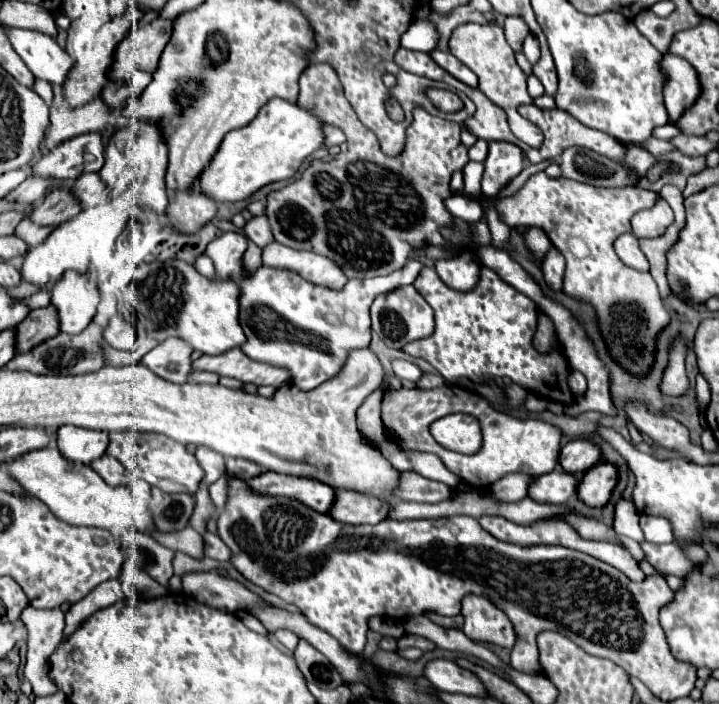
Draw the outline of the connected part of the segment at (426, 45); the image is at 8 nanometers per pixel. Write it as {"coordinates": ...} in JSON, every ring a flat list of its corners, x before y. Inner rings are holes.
{"coordinates":[[420,19,420,23,412,23,408,27,408,31,402,35,400,47,404,47,404,49,422,47,416,51,432,51,436,47,436,41,438,41,438,33,436,33,434,25,428,19]]}

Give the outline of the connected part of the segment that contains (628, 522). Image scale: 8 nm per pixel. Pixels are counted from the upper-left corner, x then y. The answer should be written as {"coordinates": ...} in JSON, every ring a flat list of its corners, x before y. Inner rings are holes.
{"coordinates":[[620,499,616,503,616,511,614,511,614,531,618,535,624,535,624,537,630,537,634,541,644,541,644,535,642,535,642,529,638,527,638,511,634,509,632,501,626,501,626,499]]}

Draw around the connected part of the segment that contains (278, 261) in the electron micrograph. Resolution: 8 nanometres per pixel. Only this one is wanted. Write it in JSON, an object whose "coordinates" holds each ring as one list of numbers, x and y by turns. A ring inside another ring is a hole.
{"coordinates":[[270,243,262,251,262,263,266,267,276,269,288,269,304,277,306,281,314,285,324,285,328,289,342,289,346,285,346,277,342,275,340,267,332,263,330,259,324,259,322,255,316,255,312,251,296,251,290,247,284,247,280,243]]}

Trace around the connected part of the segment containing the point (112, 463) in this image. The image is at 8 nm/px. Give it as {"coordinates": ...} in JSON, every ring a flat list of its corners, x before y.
{"coordinates":[[108,453,102,455,100,459,94,459,90,465,98,475,102,475,106,479,106,483,110,483,114,487,128,483,128,471,124,471,124,465]]}

